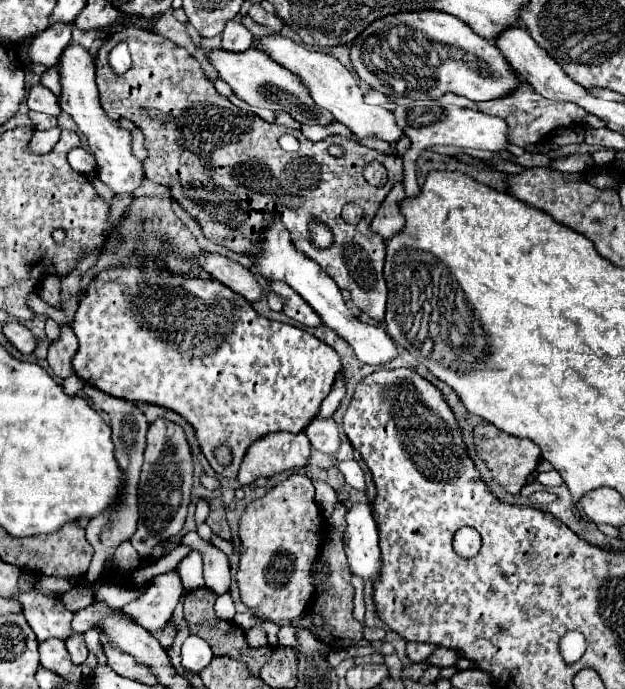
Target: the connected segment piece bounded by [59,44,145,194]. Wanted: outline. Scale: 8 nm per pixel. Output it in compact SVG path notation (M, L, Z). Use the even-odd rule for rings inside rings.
M71 44L69 48L63 50L61 60L61 84L63 84L63 96L59 100L61 110L69 114L79 130L85 134L89 148L93 156L97 158L97 176L117 194L127 194L133 192L135 188L141 186L145 174L143 174L143 162L135 158L131 150L131 132L123 130L117 120L109 118L109 114L101 108L99 104L99 92L95 84L95 62L93 56L81 48Z

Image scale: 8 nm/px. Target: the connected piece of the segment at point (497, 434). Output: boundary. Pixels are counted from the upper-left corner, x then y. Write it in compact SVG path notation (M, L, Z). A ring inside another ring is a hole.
M487 422L475 428L473 440L475 440L475 446L477 446L479 456L485 458L489 470L493 472L493 478L495 478L505 490L509 490L511 494L517 494L517 492L521 490L521 486L525 486L527 476L535 470L535 466L537 466L539 460L541 460L541 452L539 452L539 448L537 448L535 442L525 440L525 438L509 436L509 434L497 430L493 424L487 424Z

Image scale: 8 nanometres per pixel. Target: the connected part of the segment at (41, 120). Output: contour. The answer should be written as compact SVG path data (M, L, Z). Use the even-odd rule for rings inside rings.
M30 111L28 116L31 124L33 124L37 130L47 130L47 128L51 128L51 126L57 124L57 118L40 112Z

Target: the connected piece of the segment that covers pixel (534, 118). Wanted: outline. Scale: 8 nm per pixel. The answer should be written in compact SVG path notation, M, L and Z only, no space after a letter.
M521 82L521 86L507 98L479 102L477 106L483 114L491 114L491 116L499 116L499 118L507 120L509 142L515 146L523 146L523 148L529 144L537 144L541 140L545 140L553 130L569 128L571 124L581 122L583 116L587 114L587 112L583 112L583 108L579 108L571 102L557 102L557 100L547 100L547 98L539 96L527 82Z

